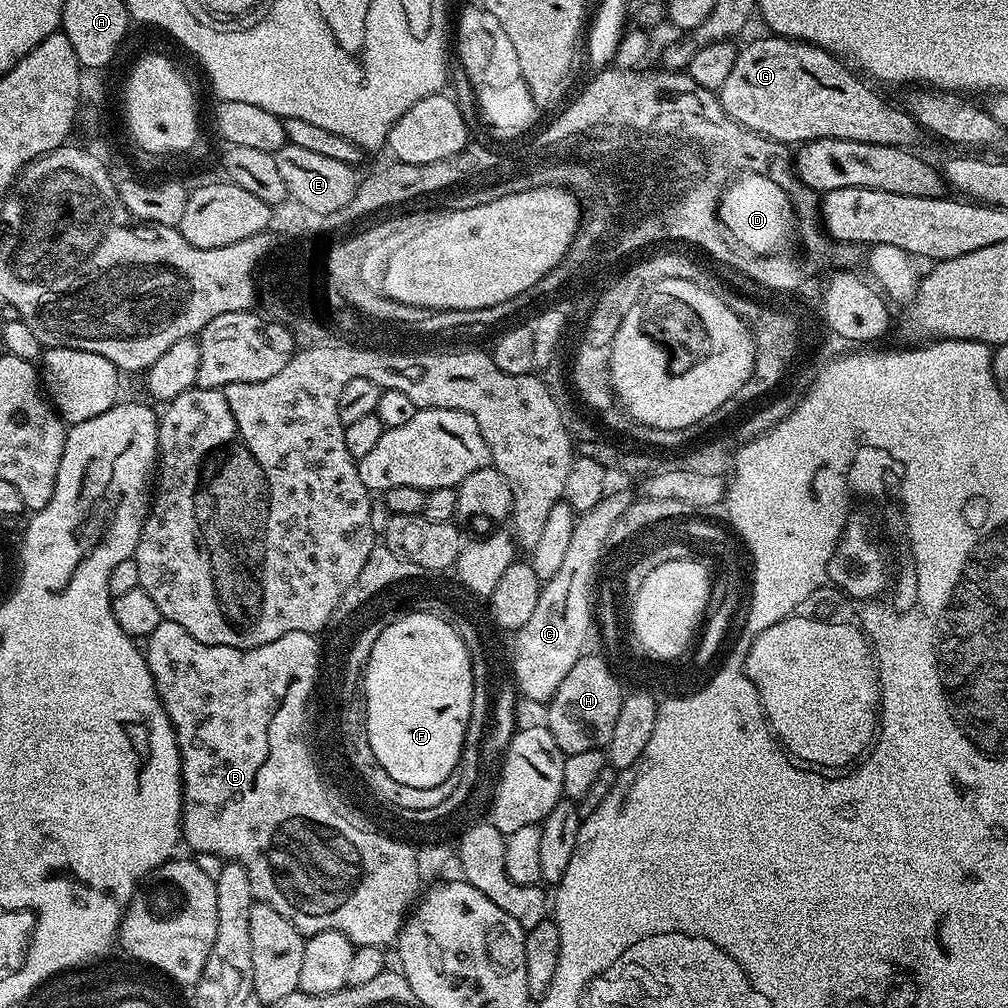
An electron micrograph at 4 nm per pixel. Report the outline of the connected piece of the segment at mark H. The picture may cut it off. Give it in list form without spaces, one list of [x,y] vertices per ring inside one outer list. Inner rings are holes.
[[[585,654],[578,658],[578,662],[574,662],[570,674],[562,678],[562,686],[558,686],[558,690],[546,704],[546,726],[550,734],[554,734],[554,742],[558,742],[563,752],[582,754],[582,750],[607,749],[614,721],[618,719],[618,710],[622,710],[626,695],[619,683],[621,681],[617,673],[603,655]]]

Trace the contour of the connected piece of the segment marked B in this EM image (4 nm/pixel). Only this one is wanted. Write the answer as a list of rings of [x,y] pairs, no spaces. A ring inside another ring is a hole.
[[[161,619],[158,627],[146,638],[146,644],[148,644],[146,659],[150,666],[150,674],[154,678],[158,698],[172,723],[180,751],[180,787],[184,789],[184,800],[180,803],[182,840],[196,852],[205,852],[208,856],[221,856],[219,858],[221,861],[240,864],[250,876],[250,890],[255,899],[278,910],[278,914],[282,914],[282,918],[286,918],[286,922],[293,924],[304,937],[307,938],[319,932],[341,932],[346,934],[346,938],[354,946],[384,948],[399,937],[400,930],[404,927],[406,913],[417,903],[422,882],[416,879],[416,863],[413,863],[410,851],[389,843],[388,840],[376,839],[376,836],[361,835],[360,832],[347,827],[337,819],[336,813],[332,812],[328,803],[325,803],[324,792],[321,791],[319,781],[314,776],[316,771],[314,771],[313,762],[309,759],[309,751],[301,741],[301,737],[306,732],[308,704],[313,699],[322,665],[322,644],[316,639],[317,637],[311,632],[291,632],[282,634],[282,638],[274,638],[274,642],[266,642],[266,646],[253,648],[218,646],[198,642],[198,638],[186,634],[186,630],[178,626],[178,622],[170,622],[166,619]]]

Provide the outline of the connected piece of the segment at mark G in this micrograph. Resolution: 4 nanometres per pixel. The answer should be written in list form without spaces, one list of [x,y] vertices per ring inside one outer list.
[[[764,34],[761,40],[752,40],[737,51],[734,70],[722,82],[718,95],[730,119],[785,146],[822,138],[912,146],[922,136],[920,125],[903,107],[887,104],[863,82],[847,63],[817,44]]]

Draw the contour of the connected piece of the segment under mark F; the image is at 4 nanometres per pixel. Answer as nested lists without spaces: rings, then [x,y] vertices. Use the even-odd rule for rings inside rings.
[[[412,612],[406,616],[398,617],[392,624],[382,630],[378,640],[374,642],[369,652],[368,664],[364,666],[362,683],[364,698],[365,718],[368,720],[368,734],[370,748],[375,758],[381,763],[382,769],[387,774],[402,780],[407,784],[435,784],[441,777],[448,773],[459,762],[460,751],[463,750],[464,735],[471,720],[472,700],[472,664],[469,651],[459,633],[447,619],[444,619],[433,612]]]

